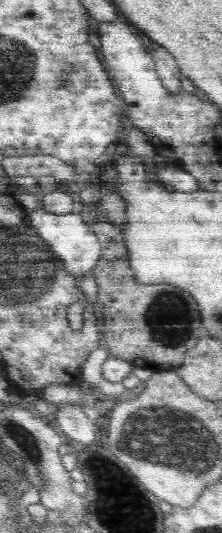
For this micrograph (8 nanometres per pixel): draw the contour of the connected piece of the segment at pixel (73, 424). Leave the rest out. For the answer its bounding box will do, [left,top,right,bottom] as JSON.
[53,403,99,445]

